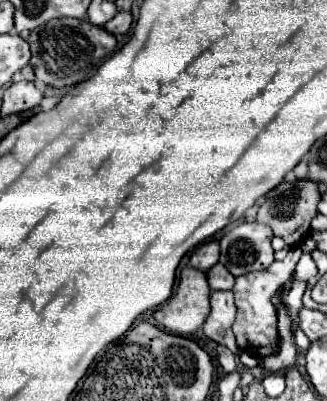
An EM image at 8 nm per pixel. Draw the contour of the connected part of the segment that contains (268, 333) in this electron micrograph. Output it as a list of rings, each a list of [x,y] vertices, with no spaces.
[[[300,247],[291,249],[282,262],[273,262],[270,268],[250,272],[246,276],[236,278],[234,286],[234,296],[236,296],[236,322],[232,326],[238,346],[254,356],[270,356],[272,352],[278,350],[278,346],[272,346],[278,342],[278,330],[276,330],[276,310],[270,302],[270,296],[278,290],[278,286],[284,286],[296,268],[296,262],[300,259],[302,250]]]

